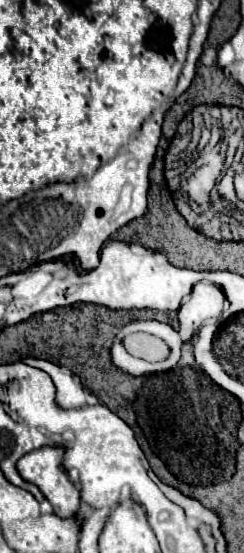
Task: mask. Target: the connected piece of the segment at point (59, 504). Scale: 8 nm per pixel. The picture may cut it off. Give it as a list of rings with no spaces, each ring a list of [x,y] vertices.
[[[40,447],[26,453],[16,469],[20,477],[36,485],[54,507],[54,513],[62,519],[70,519],[78,513],[80,493],[62,469],[62,447]]]

